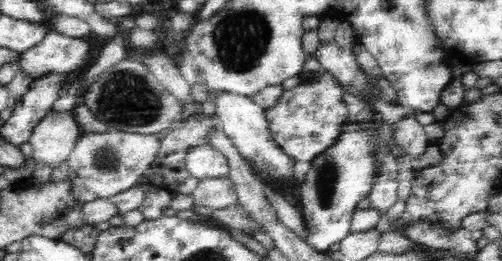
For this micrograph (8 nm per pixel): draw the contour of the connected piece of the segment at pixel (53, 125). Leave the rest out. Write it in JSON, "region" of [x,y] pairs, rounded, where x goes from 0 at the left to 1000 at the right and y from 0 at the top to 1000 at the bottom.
{"region":[[[96,429],[58,529],[66,613],[76,640],[112,644],[135,613],[163,506],[147,429]]]}

